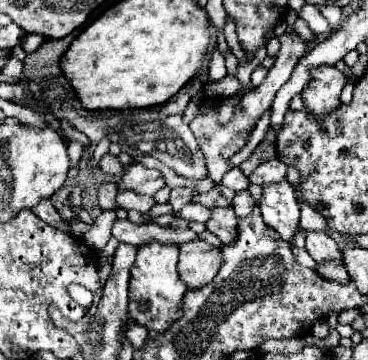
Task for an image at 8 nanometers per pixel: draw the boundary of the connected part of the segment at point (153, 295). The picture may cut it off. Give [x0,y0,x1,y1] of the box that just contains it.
[130,242,188,332]

